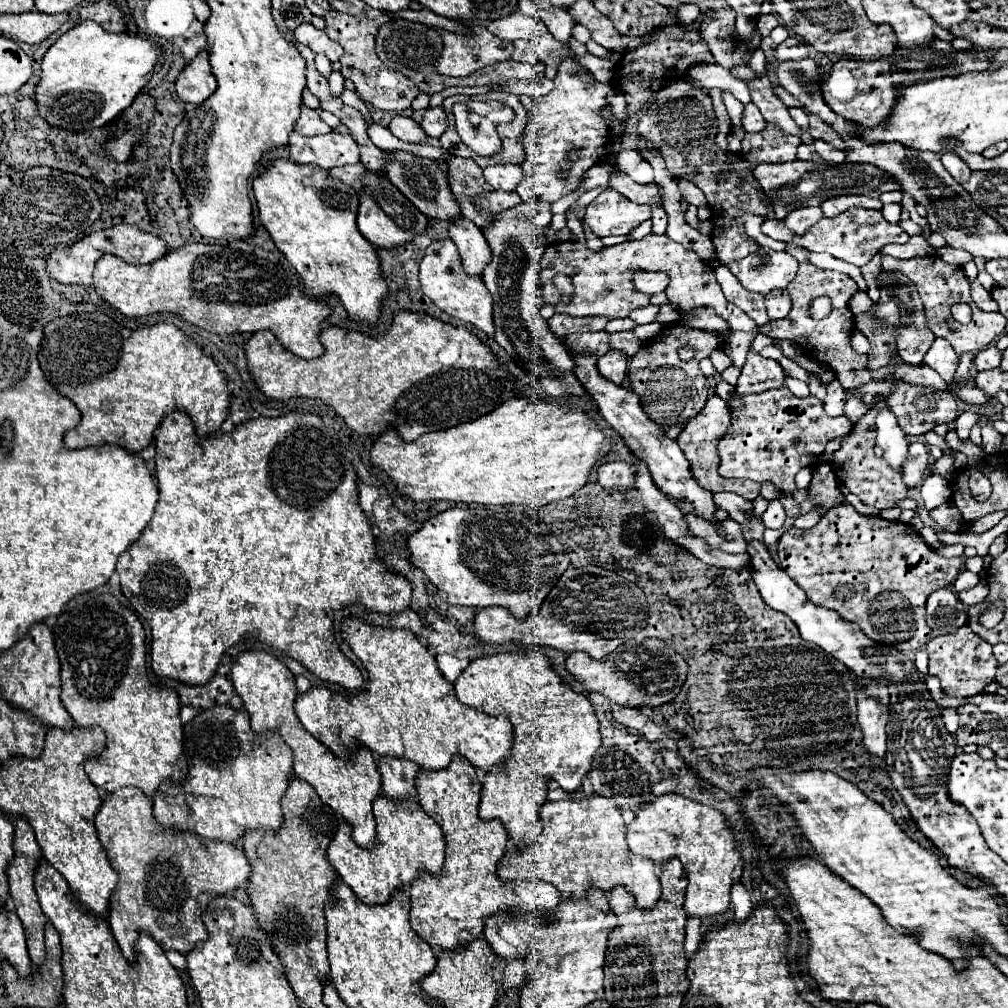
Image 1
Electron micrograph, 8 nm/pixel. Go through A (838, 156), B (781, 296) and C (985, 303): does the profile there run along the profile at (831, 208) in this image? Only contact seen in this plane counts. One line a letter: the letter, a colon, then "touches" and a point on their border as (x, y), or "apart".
A: apart
B: apart
C: apart

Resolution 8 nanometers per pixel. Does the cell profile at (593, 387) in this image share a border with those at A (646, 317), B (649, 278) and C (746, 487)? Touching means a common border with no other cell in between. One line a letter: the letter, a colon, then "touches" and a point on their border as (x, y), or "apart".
A: apart
B: apart
C: touches (690, 469)

